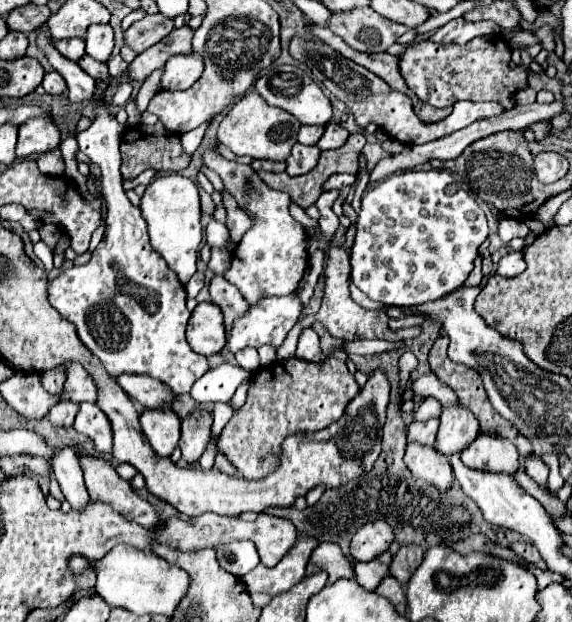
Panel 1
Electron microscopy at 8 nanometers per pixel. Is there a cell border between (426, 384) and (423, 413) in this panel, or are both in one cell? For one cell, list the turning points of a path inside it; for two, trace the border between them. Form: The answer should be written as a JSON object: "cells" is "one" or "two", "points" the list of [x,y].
{"cells":"two","points":[[423,398],[434,397],[434,399],[438,400],[443,406]]}

